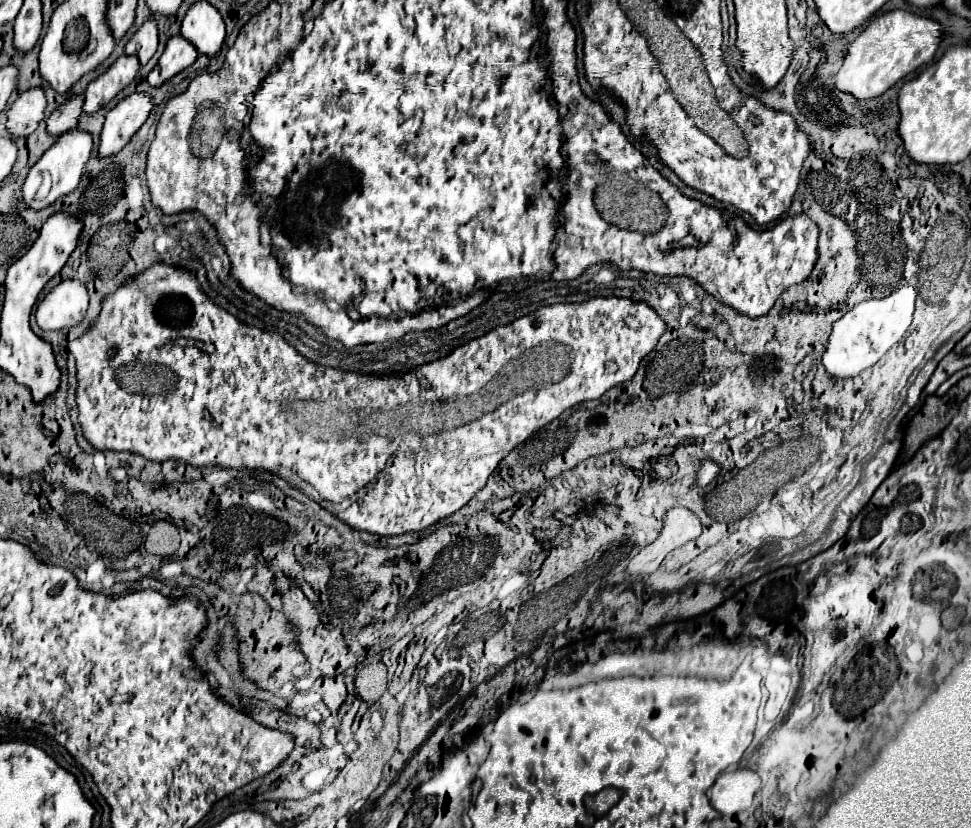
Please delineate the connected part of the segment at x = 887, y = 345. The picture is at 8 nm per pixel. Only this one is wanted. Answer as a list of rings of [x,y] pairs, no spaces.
[[[902,286],[886,298],[870,298],[856,304],[832,328],[830,342],[824,352],[824,368],[832,378],[858,376],[862,370],[874,366],[910,328],[914,314],[916,288]]]

